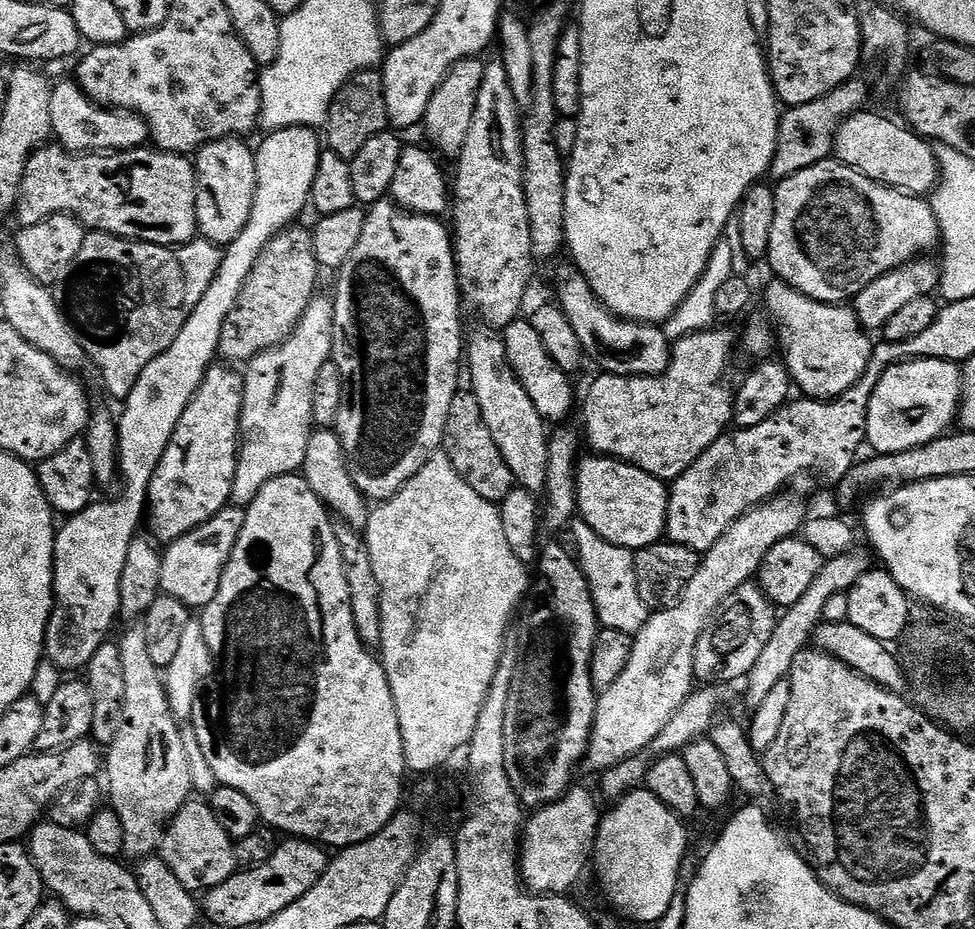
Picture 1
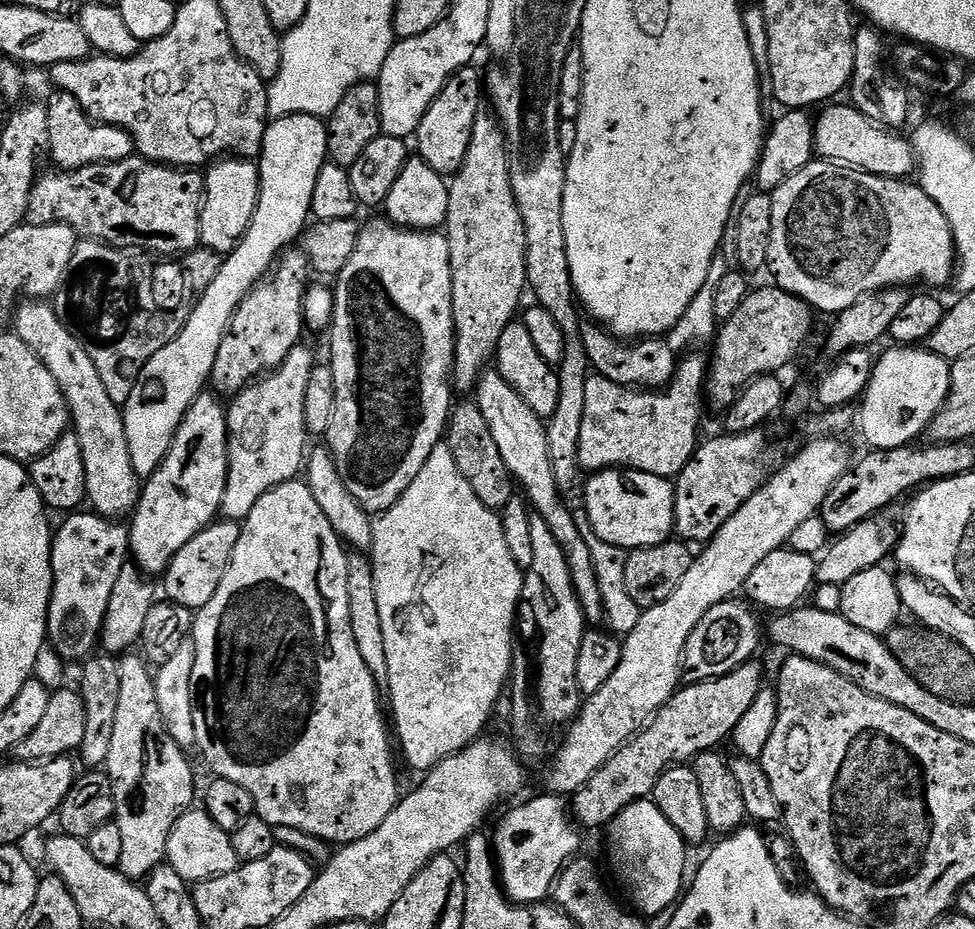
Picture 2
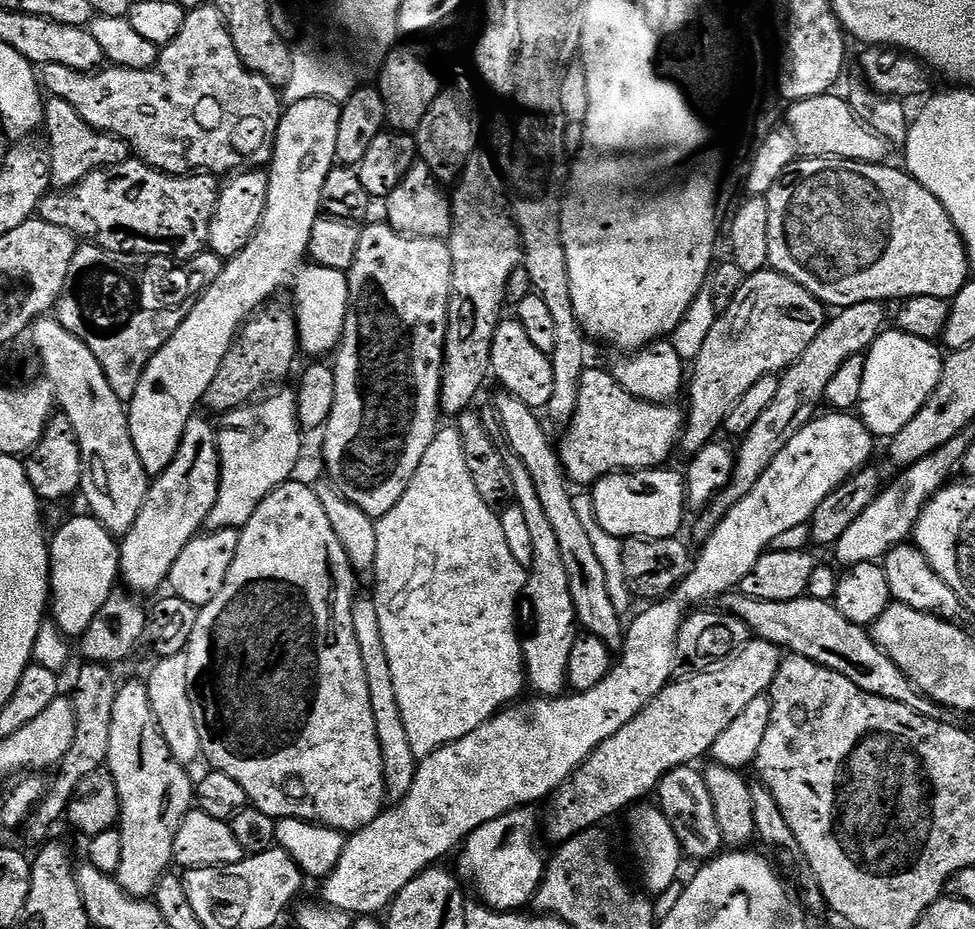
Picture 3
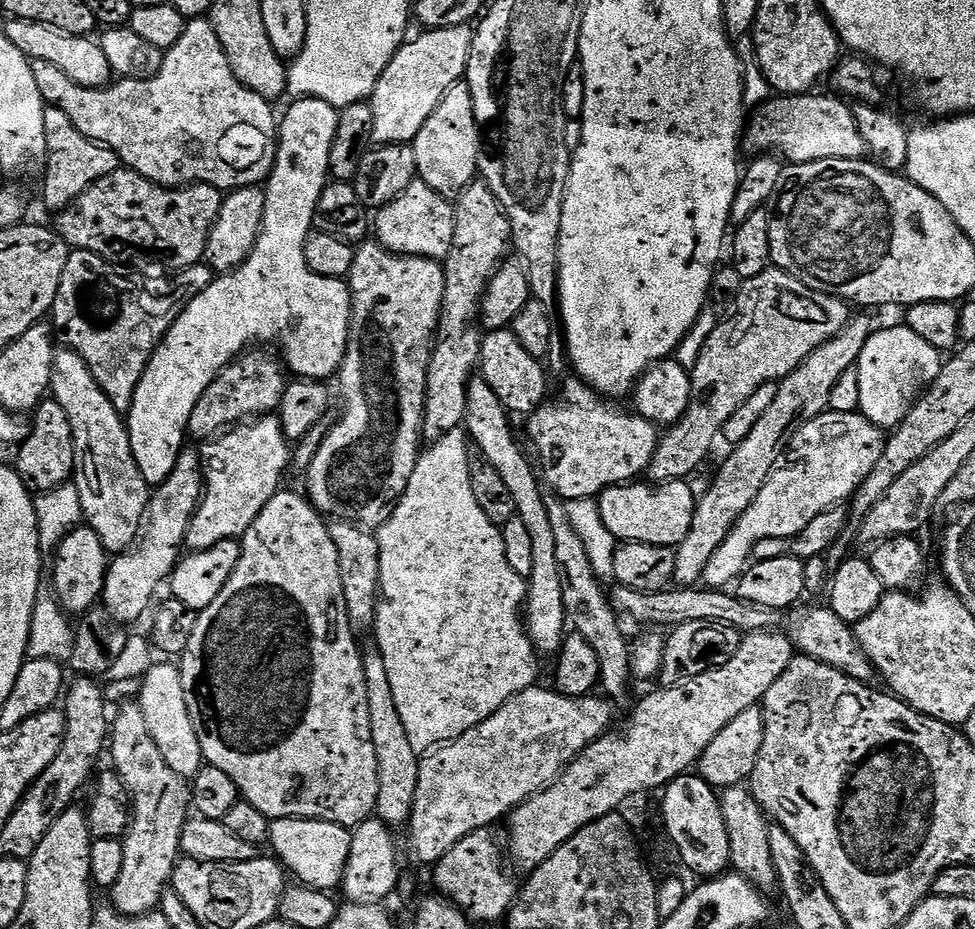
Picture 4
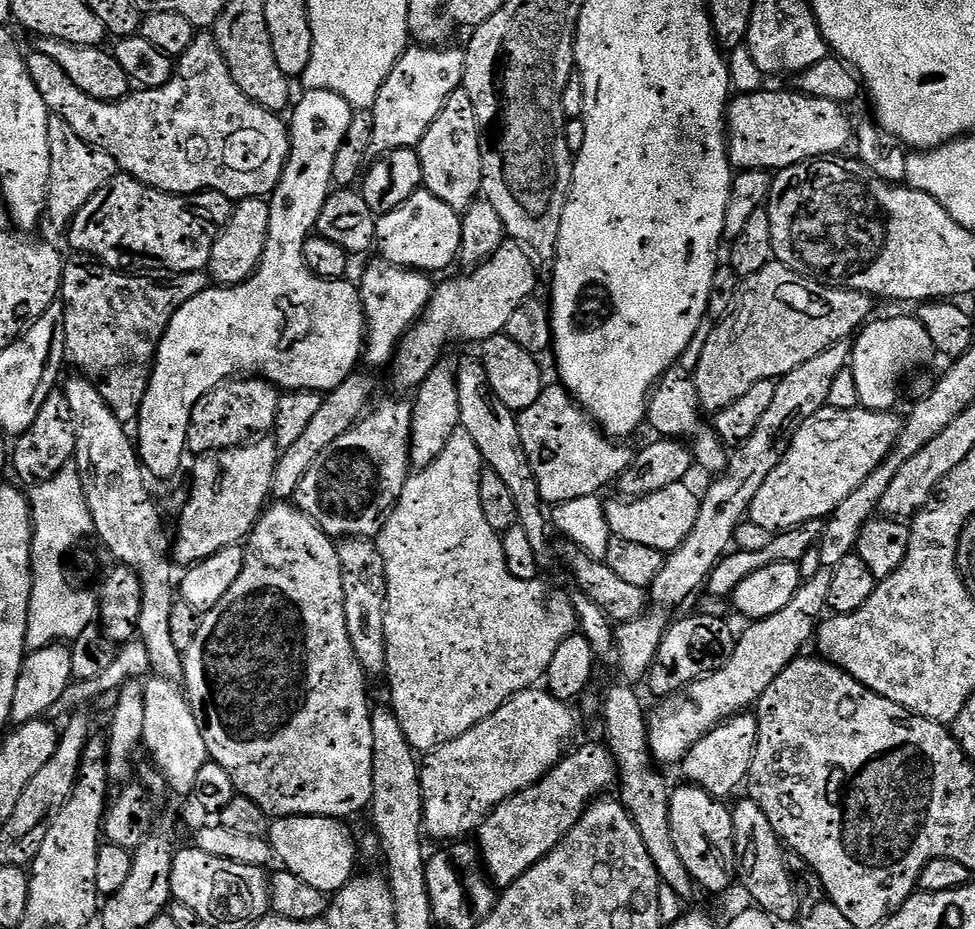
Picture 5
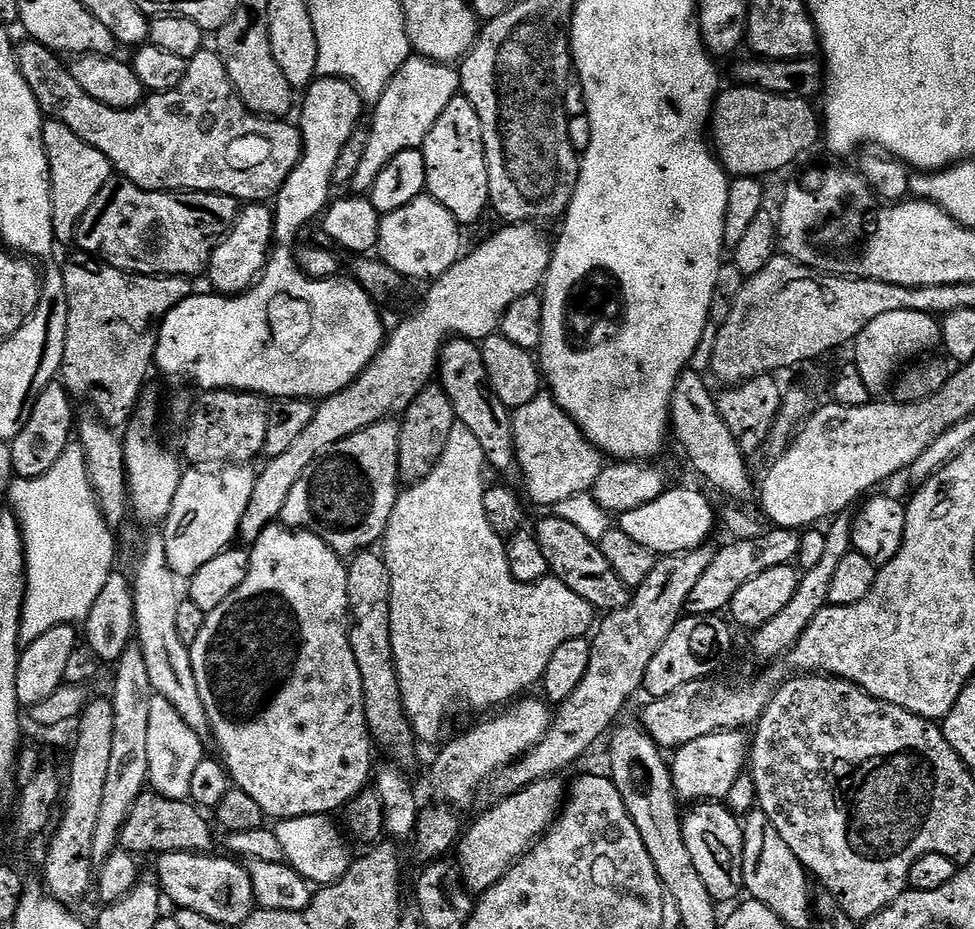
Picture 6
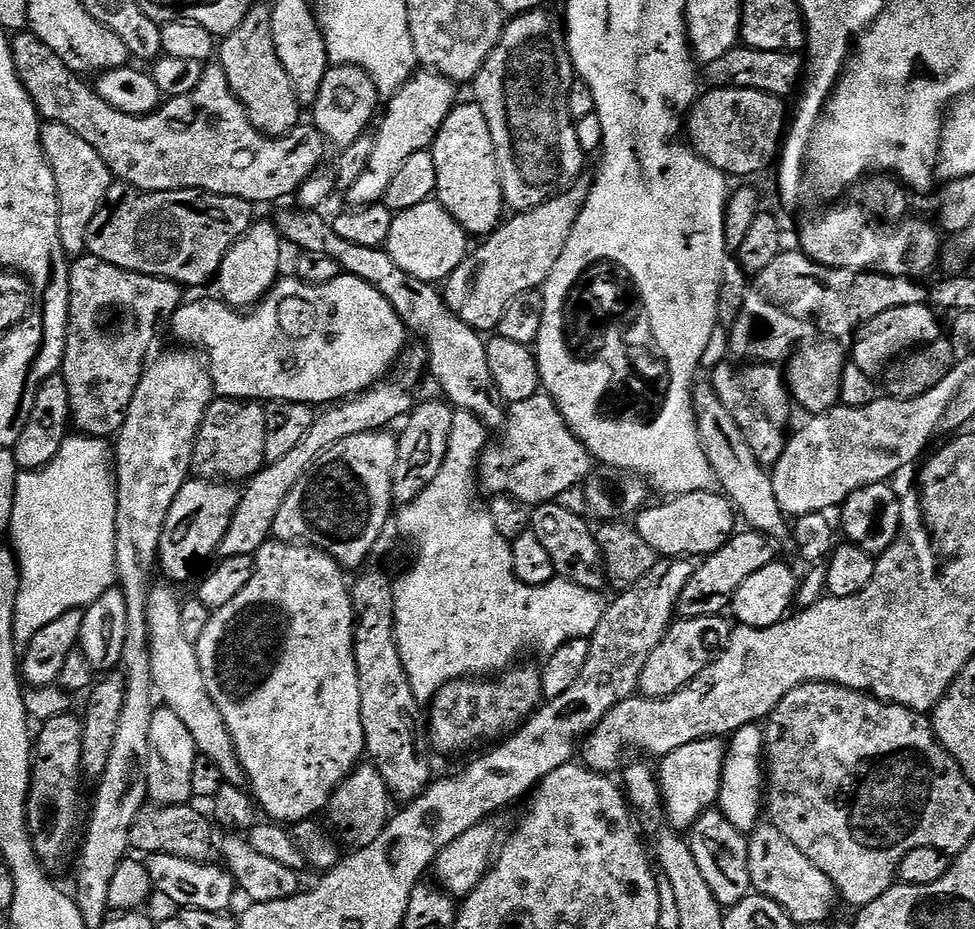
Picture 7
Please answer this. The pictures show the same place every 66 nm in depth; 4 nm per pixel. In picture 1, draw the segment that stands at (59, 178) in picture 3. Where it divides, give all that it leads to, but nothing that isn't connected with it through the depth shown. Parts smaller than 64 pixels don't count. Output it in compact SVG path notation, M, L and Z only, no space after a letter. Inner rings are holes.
M68 78L59 84L53 83L50 94L50 122L52 135L61 148L73 154L111 154L114 152L133 152L135 148L143 148L149 143L148 124L134 112L126 112L123 108L105 108L103 104L95 104L75 79Z

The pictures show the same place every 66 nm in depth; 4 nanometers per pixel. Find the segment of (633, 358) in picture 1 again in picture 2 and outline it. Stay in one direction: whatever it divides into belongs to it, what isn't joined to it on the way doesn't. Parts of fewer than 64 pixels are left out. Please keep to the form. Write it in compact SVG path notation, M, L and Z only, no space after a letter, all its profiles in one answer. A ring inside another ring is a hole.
M588 322L583 325L582 339L584 349L588 355L589 365L599 375L604 376L615 384L624 384L628 388L639 386L644 390L660 390L671 384L672 377L676 375L678 353L668 345L664 338L644 338L631 348L631 343L622 342L621 337L595 323Z

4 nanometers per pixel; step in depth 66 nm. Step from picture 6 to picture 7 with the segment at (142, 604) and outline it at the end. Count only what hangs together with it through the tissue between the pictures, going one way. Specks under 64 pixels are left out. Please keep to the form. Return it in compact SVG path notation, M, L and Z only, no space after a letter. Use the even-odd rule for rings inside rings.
M153 587L148 593L146 618L148 619L148 645L150 646L150 674L155 695L162 699L163 707L174 710L178 719L190 730L190 738L194 738L197 753L214 762L218 770L222 770L225 784L233 784L244 788L246 777L244 767L236 753L230 732L226 730L226 722L214 702L210 692L206 690L206 682L202 679L202 668L198 666L196 645L186 642L182 635L180 614L181 597L176 597L168 588Z

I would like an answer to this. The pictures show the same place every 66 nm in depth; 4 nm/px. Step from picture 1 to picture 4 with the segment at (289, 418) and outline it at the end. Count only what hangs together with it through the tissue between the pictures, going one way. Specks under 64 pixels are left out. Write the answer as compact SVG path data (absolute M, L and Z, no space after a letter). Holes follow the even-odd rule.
M269 414L255 422L241 423L227 434L205 443L202 459L204 497L192 515L184 539L185 545L193 552L210 550L210 546L218 546L223 540L243 537L254 518L262 514L262 506L281 491L284 471L290 468L290 441L280 429L279 419Z

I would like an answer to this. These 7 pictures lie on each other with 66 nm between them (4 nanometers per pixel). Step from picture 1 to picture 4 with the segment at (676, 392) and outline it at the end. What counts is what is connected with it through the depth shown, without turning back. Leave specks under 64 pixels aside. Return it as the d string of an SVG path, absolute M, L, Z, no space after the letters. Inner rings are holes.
M572 378L568 389L553 404L545 403L527 417L532 444L540 455L543 481L565 502L596 498L614 484L643 477L656 456L657 425L635 411L623 412L608 404L611 403L589 384Z

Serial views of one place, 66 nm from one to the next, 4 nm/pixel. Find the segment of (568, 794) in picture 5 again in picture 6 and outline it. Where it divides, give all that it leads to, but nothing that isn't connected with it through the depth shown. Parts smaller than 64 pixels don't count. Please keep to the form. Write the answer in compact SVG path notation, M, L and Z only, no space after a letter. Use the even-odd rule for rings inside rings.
M559 775L547 776L522 790L507 793L469 828L467 825L455 849L454 860L460 869L460 879L469 892L479 894L490 890L490 886L497 884L555 824L566 800L566 784L560 780L563 779Z

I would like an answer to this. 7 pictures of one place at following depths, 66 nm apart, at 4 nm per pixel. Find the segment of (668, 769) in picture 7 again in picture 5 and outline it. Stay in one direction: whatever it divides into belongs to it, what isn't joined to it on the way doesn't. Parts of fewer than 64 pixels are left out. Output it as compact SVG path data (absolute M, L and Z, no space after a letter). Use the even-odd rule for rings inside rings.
M737 714L727 722L711 728L697 744L684 755L682 769L689 785L706 789L711 796L728 798L736 787L748 779L748 771L758 742L758 722L755 715Z

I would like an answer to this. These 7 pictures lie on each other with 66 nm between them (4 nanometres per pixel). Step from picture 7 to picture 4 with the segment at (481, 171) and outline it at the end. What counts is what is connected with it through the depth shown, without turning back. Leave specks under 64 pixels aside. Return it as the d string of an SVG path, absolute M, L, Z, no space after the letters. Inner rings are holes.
M467 79L459 80L450 86L450 90L446 90L442 102L434 114L426 118L426 126L418 130L411 145L416 175L426 182L426 186L430 186L430 190L438 190L438 194L455 198L474 183L480 170L482 133L474 114L474 102Z

